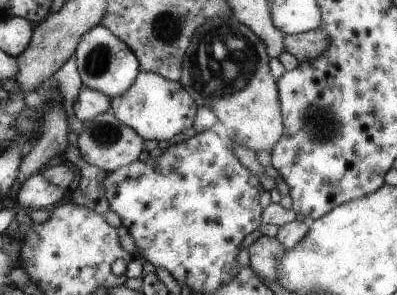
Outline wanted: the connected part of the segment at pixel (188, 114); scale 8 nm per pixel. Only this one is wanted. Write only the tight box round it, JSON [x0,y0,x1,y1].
[110,71,200,144]

